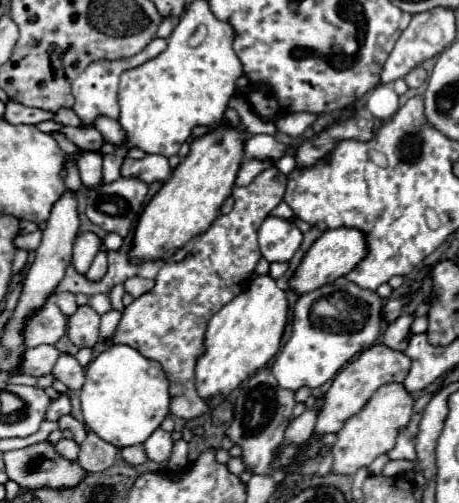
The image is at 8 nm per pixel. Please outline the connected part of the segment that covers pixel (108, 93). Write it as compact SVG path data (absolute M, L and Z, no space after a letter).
M155 38L143 52L127 58L127 60L115 60L115 62L107 62L107 60L101 60L101 62L95 62L95 64L89 64L75 80L73 80L73 86L71 86L71 92L75 96L75 114L83 120L85 126L91 126L93 120L103 114L103 116L109 116L109 118L117 118L119 116L119 104L117 104L117 86L119 86L119 78L125 70L133 70L137 66L141 66L143 62L155 58L159 52L163 52L163 48L167 46L167 40L159 40Z

